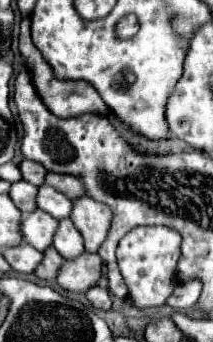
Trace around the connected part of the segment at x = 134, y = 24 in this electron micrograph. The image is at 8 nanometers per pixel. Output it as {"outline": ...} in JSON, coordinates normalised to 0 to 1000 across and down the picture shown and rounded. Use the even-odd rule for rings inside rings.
{"outline":[[[582,47],[563,64],[554,64],[554,105],[573,111],[610,111],[648,94],[648,58],[638,47]]]}

